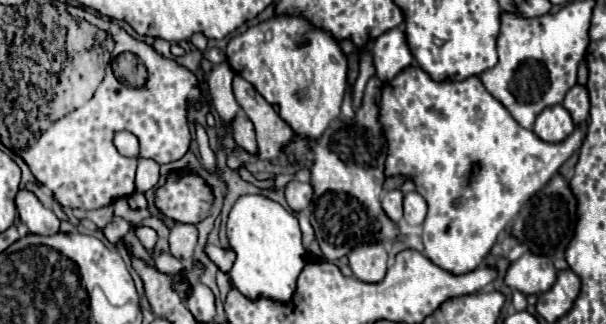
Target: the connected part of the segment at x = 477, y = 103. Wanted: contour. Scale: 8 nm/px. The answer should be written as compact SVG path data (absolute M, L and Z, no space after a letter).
M410 66L410 68L404 68L398 76L394 76L394 80L386 82L382 86L382 96L380 96L380 124L382 124L382 130L384 130L384 138L386 138L386 146L388 146L388 154L386 154L386 178L390 176L408 176L414 186L416 186L416 192L426 200L428 204L428 216L424 220L424 234L422 234L422 240L424 240L424 254L440 268L452 272L452 274L464 274L464 272L470 272L474 268L478 268L484 258L488 256L490 248L494 246L498 234L510 224L510 220L518 214L520 206L530 198L534 196L534 192L538 192L538 188L542 188L556 172L558 168L570 158L570 154L574 150L580 148L582 140L584 140L584 132L586 132L586 126L578 126L564 142L558 142L558 144L550 144L550 142L542 142L532 130L526 130L522 128L512 116L510 112L484 88L484 84L480 82L478 76L470 76L466 80L444 80L444 82L436 82L432 80L420 66Z

